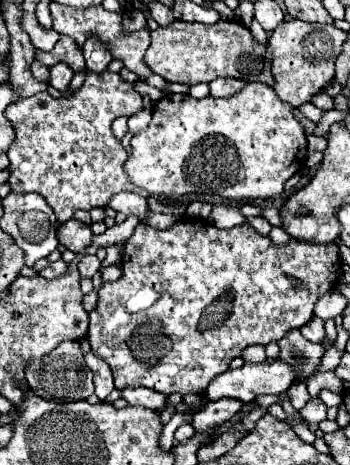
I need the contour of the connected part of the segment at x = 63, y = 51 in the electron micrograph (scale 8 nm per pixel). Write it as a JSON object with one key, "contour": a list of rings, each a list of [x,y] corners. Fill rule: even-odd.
{"contour":[[[62,36],[50,52],[36,52],[36,60],[40,60],[46,66],[54,66],[62,62],[70,66],[72,72],[86,72],[86,60],[82,56],[82,50],[76,44],[76,40],[68,36]]]}

